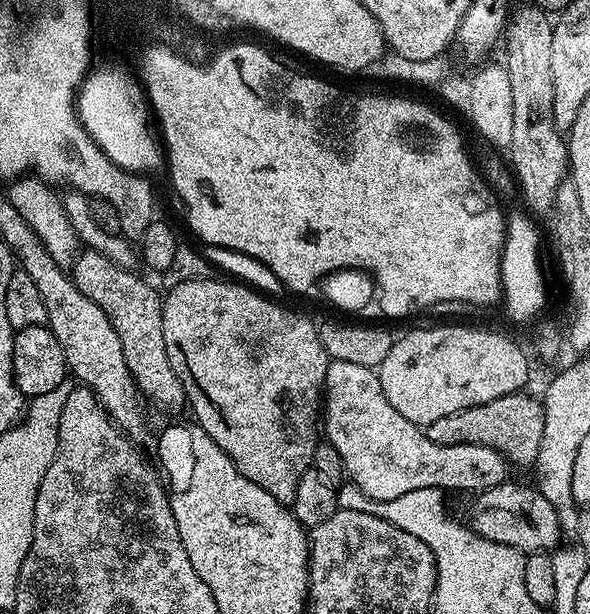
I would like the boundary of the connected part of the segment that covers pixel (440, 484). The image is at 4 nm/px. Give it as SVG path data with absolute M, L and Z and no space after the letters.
M330 361L323 391L323 434L335 452L339 452L348 481L367 492L371 500L395 500L416 490L466 490L469 496L476 496L483 490L495 489L510 477L510 463L505 455L495 452L495 448L483 444L435 444L422 427L411 424L407 416L399 416L399 412L391 408L391 400L387 400L383 392L380 373L363 364Z

